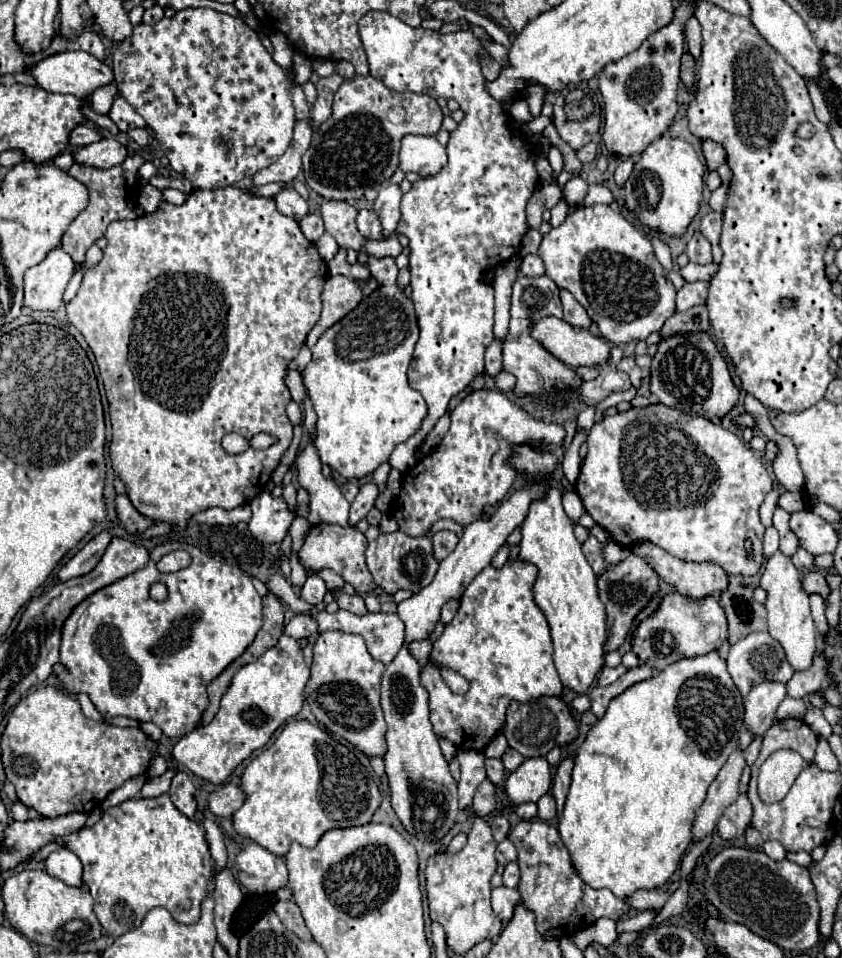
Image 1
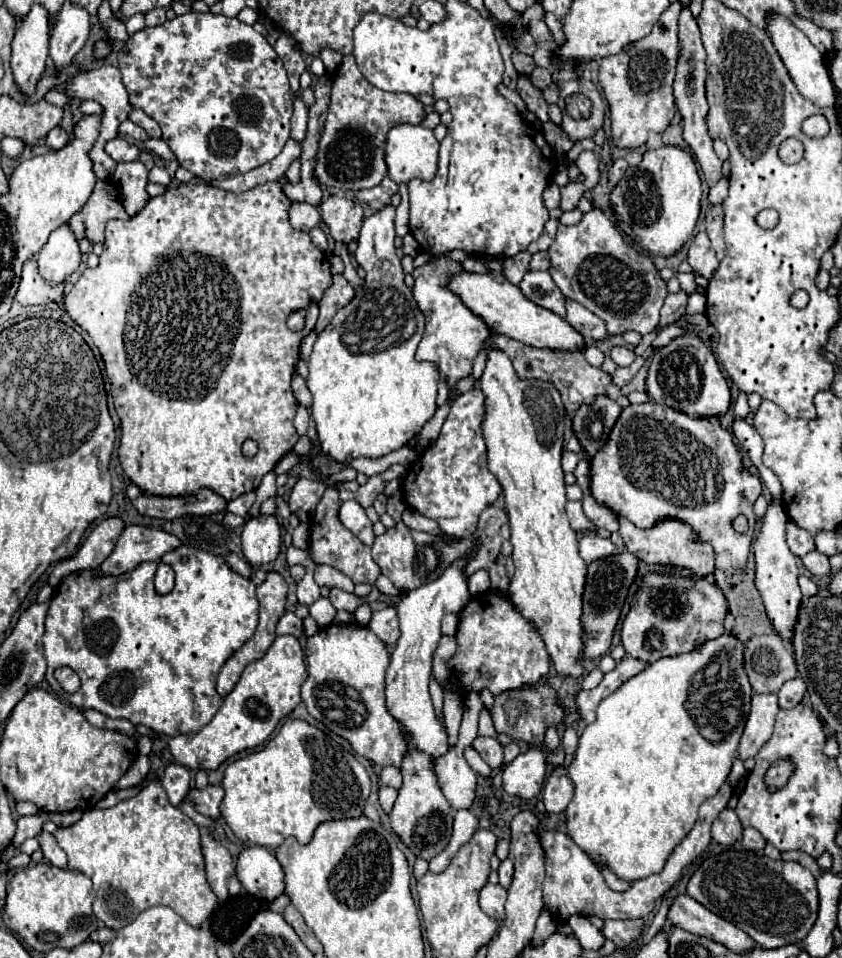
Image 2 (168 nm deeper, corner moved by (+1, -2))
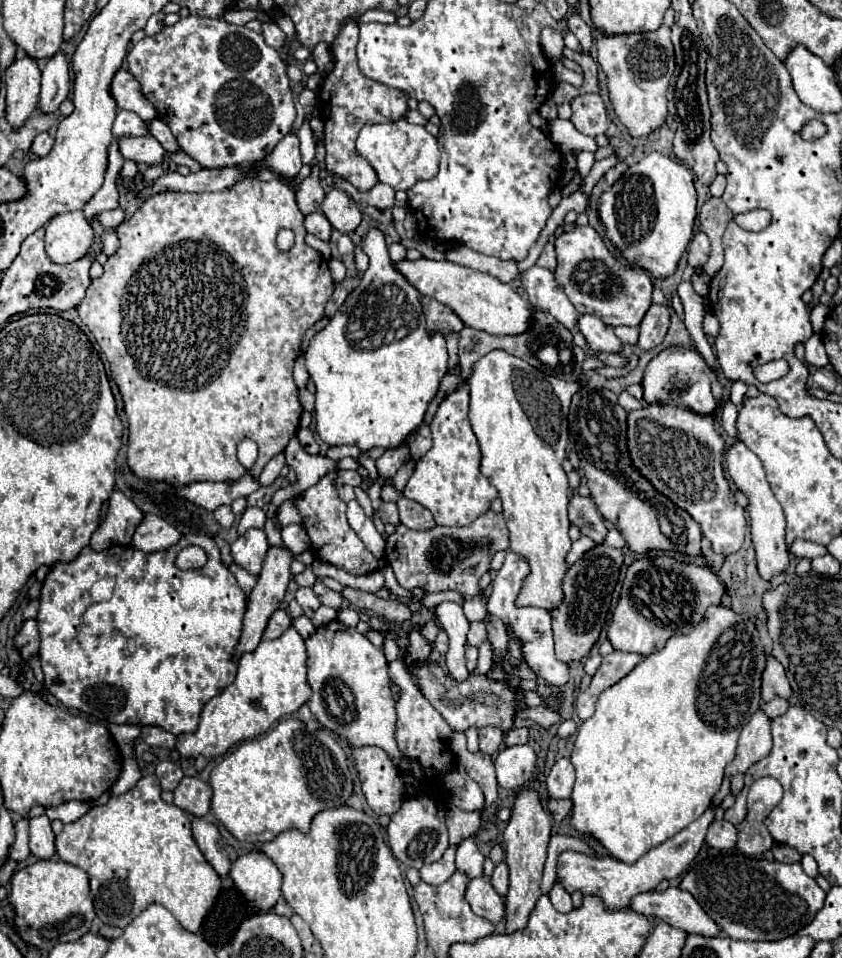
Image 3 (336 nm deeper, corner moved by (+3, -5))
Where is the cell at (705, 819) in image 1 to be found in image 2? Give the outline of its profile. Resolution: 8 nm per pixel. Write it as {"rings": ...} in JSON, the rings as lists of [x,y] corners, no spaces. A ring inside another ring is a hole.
{"rings":[[[725,782],[719,792],[705,800],[699,808],[699,818],[693,826],[693,830],[681,840],[681,844],[671,852],[671,856],[665,862],[665,868],[659,874],[651,874],[647,878],[635,880],[631,882],[629,890],[625,892],[615,892],[611,890],[605,880],[601,870],[597,868],[597,864],[563,832],[539,832],[541,836],[541,844],[545,848],[545,868],[547,868],[547,876],[543,882],[543,894],[545,894],[545,904],[549,906],[549,912],[557,918],[557,920],[567,920],[571,914],[595,914],[599,918],[613,918],[613,920],[631,920],[631,918],[643,918],[647,916],[657,898],[661,898],[679,878],[681,872],[687,864],[691,864],[711,842],[711,824],[713,820],[719,816],[719,812],[727,806],[731,798],[731,786],[729,782]]]}

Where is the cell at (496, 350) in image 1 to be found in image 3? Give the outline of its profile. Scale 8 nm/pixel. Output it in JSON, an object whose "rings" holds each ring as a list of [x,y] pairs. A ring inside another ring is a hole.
{"rings":[[[489,351],[485,357],[481,357],[477,361],[477,365],[473,367],[473,375],[469,377],[469,391],[471,391],[471,403],[469,403],[469,419],[471,419],[471,425],[473,425],[473,431],[477,435],[477,441],[479,441],[479,447],[481,447],[481,473],[489,479],[489,483],[499,491],[499,499],[503,501],[503,517],[505,517],[505,523],[507,523],[507,529],[509,529],[509,549],[513,553],[517,553],[519,557],[523,557],[527,563],[529,563],[529,575],[525,577],[523,581],[523,587],[521,587],[521,593],[517,595],[517,607],[541,607],[549,613],[553,613],[565,599],[565,593],[563,593],[563,579],[565,579],[565,573],[569,569],[565,557],[567,553],[571,551],[571,539],[569,539],[569,517],[567,517],[567,505],[569,505],[569,485],[567,485],[567,475],[563,471],[563,461],[567,457],[565,453],[565,447],[567,447],[567,413],[569,413],[569,403],[571,403],[571,397],[577,393],[579,385],[577,383],[569,383],[569,381],[561,381],[553,375],[547,375],[539,369],[535,369],[533,365],[525,363],[523,359],[517,359],[505,351]]]}

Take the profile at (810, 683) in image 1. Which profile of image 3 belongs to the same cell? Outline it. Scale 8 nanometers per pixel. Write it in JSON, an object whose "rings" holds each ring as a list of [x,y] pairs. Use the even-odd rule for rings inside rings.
{"rings":[[[777,697],[777,699],[769,701],[769,703],[765,703],[765,705],[763,705],[763,709],[765,709],[765,713],[773,719],[773,717],[779,717],[779,715],[787,713],[787,709],[789,709],[789,701],[787,701],[787,699]]]}

